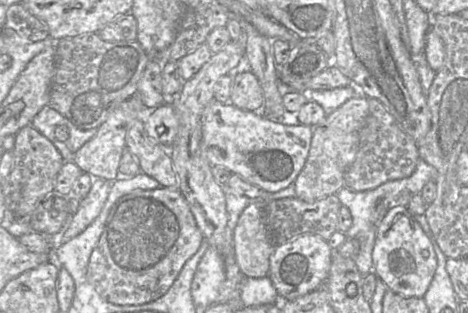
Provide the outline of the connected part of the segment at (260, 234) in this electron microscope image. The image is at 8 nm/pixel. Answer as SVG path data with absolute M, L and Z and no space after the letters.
M252 201L241 213L233 230L237 264L245 277L268 276L270 256L277 244L266 225L264 204Z

